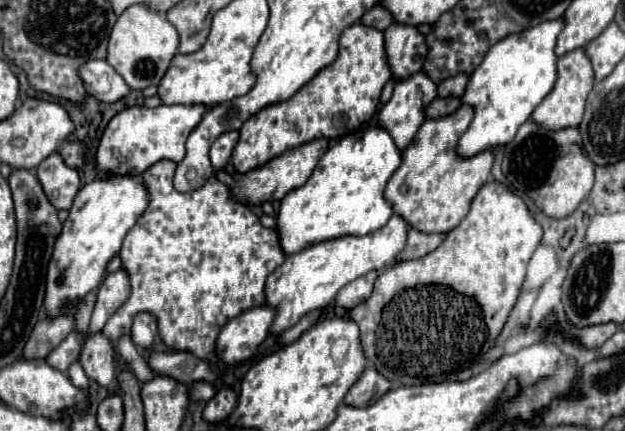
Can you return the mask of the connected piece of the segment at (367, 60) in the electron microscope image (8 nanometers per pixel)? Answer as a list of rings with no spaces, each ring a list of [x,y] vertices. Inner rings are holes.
[[[354,23],[340,35],[340,55],[330,65],[320,69],[296,95],[288,101],[280,101],[260,109],[240,129],[240,141],[232,153],[232,163],[238,173],[246,173],[264,165],[272,157],[304,145],[312,139],[334,139],[352,133],[362,123],[372,119],[378,107],[378,99],[386,81],[392,79],[392,71],[386,57],[384,33]]]

